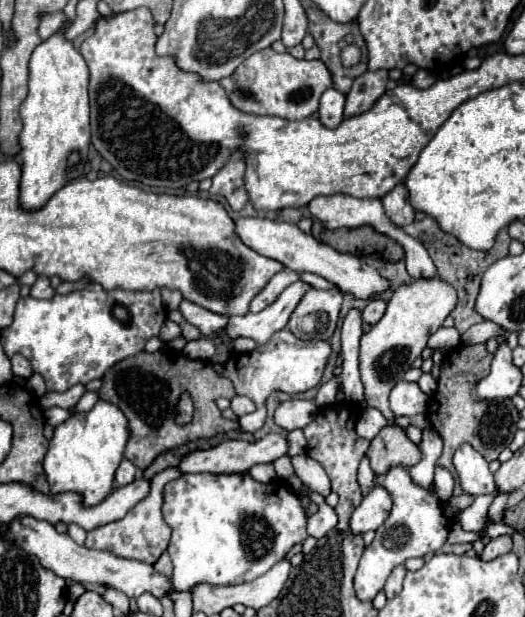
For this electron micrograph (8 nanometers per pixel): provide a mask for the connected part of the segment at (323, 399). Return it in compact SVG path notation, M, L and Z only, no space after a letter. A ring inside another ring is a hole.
M329 380L329 382L321 384L319 394L317 394L317 398L315 398L315 404L317 404L319 408L325 408L325 406L333 404L333 402L335 402L337 388L339 388L339 380Z

